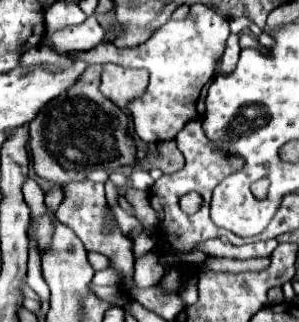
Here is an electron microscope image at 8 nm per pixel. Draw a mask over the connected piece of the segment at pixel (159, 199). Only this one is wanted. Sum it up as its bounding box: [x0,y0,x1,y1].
[150,121,240,253]

